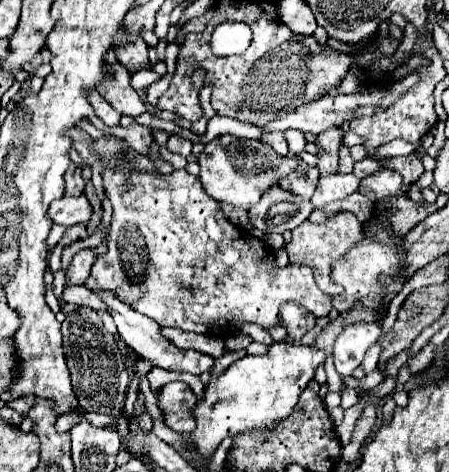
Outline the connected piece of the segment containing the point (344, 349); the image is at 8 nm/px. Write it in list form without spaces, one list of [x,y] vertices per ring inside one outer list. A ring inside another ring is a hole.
[[[357,322],[345,328],[345,332],[335,340],[333,362],[341,376],[351,376],[351,372],[363,362],[363,354],[381,336],[381,330],[373,322]]]

